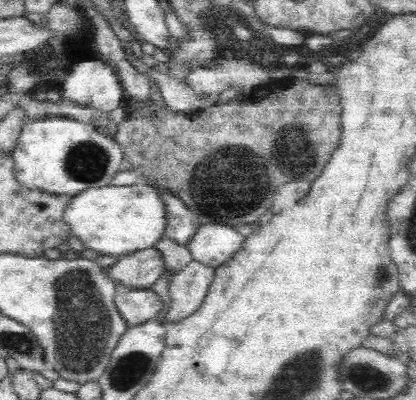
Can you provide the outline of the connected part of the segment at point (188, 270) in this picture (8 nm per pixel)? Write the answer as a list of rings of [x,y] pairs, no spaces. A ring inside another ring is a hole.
[[[192,260],[169,284],[171,308],[165,320],[176,323],[197,312],[209,294],[213,280],[215,269]]]

